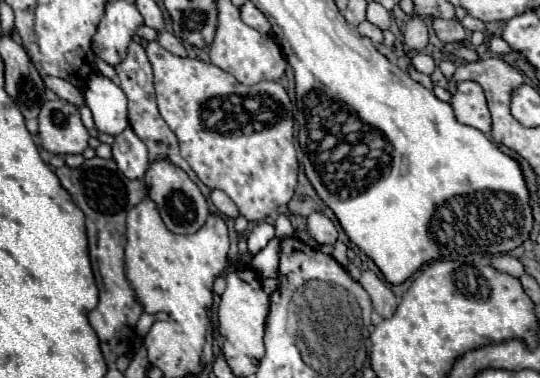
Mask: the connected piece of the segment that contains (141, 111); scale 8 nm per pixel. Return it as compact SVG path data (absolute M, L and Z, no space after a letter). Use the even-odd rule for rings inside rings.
M130 42L128 44L128 54L126 58L116 66L116 74L120 78L120 88L124 90L126 98L128 98L128 118L130 118L130 126L136 132L136 136L146 144L150 160L158 160L158 158L170 158L176 166L180 166L194 182L196 186L202 190L202 194L208 198L210 196L210 188L204 186L198 176L194 174L194 170L188 166L188 162L180 156L178 150L178 140L172 134L172 130L168 128L168 124L164 124L158 108L156 108L156 94L154 94L154 82L152 82L152 66L148 62L148 56L144 52L144 48L138 42Z

